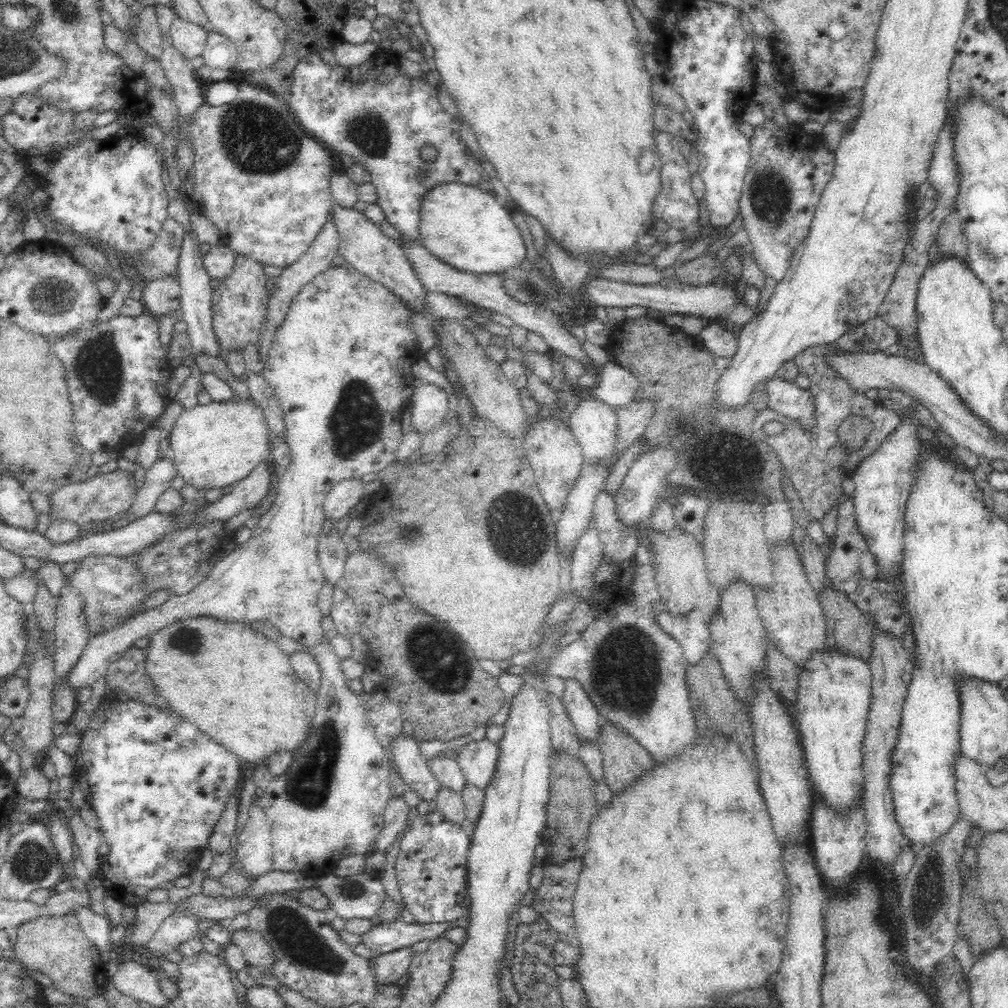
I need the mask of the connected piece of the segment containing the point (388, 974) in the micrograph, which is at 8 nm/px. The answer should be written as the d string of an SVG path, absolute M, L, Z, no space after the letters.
M410 947L378 955L373 968L376 985L387 987L395 983L407 974L407 968L414 958L415 954Z

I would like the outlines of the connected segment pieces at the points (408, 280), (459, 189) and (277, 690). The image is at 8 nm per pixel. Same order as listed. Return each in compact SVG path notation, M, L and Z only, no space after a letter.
M334 203L330 210L330 215L332 215L336 231L338 231L339 255L344 258L345 264L365 274L368 278L383 284L393 295L401 298L407 308L422 310L426 290L418 275L412 269L408 257L404 255L402 247L394 239L386 236L380 230L378 224L372 223L358 210L344 208Z
M440 182L428 190L420 204L420 238L423 245L442 262L474 274L498 274L520 266L526 247L510 212L496 199L496 194L484 192L482 186L458 182Z
M194 616L194 618L176 620L174 624L170 624L170 626L162 628L162 630L158 630L158 632L154 632L148 637L150 637L150 644L144 648L144 651L146 651L144 666L150 679L156 685L156 690L167 701L168 708L184 717L188 722L192 722L200 731L210 736L210 739L232 751L244 765L254 767L260 762L266 762L274 752L280 752L284 748L290 752L296 752L300 748L300 744L304 742L304 738L308 738L308 734L312 732L310 720L312 720L314 710L316 710L316 691L308 687L308 683L296 677L289 656L280 650L277 641L266 638L259 631L252 630L246 623L236 622L235 620L226 622L209 616Z

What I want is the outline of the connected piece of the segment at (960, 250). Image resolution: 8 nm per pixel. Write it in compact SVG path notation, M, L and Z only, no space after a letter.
M956 208L940 224L935 242L941 256L951 256L952 258L961 258L964 261L967 260L968 245L966 235L964 235L962 221Z

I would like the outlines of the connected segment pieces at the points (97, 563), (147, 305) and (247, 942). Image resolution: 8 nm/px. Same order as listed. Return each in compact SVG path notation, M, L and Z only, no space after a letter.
M112 555L87 556L71 574L71 585L83 595L84 612L90 636L116 628L134 617L132 608L138 608L150 592L146 589L144 575L126 559Z
M165 276L158 280L144 281L140 301L149 314L159 316L174 311L180 312L181 288L179 280Z
M231 929L231 941L243 951L245 962L259 969L267 970L276 963L274 950L256 929Z

